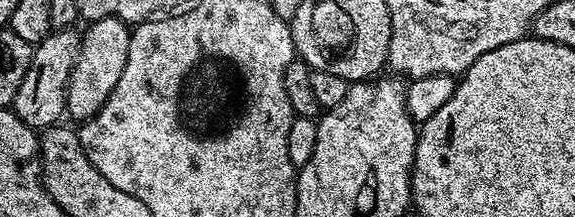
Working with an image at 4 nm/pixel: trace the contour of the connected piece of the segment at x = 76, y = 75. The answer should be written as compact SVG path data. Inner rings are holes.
M117 17L96 19L88 27L91 28L87 32L85 30L82 32L79 56L71 67L67 86L66 114L79 119L78 121L92 119L101 109L101 105L105 105L109 93L113 93L117 81L121 81L132 33L132 28Z

